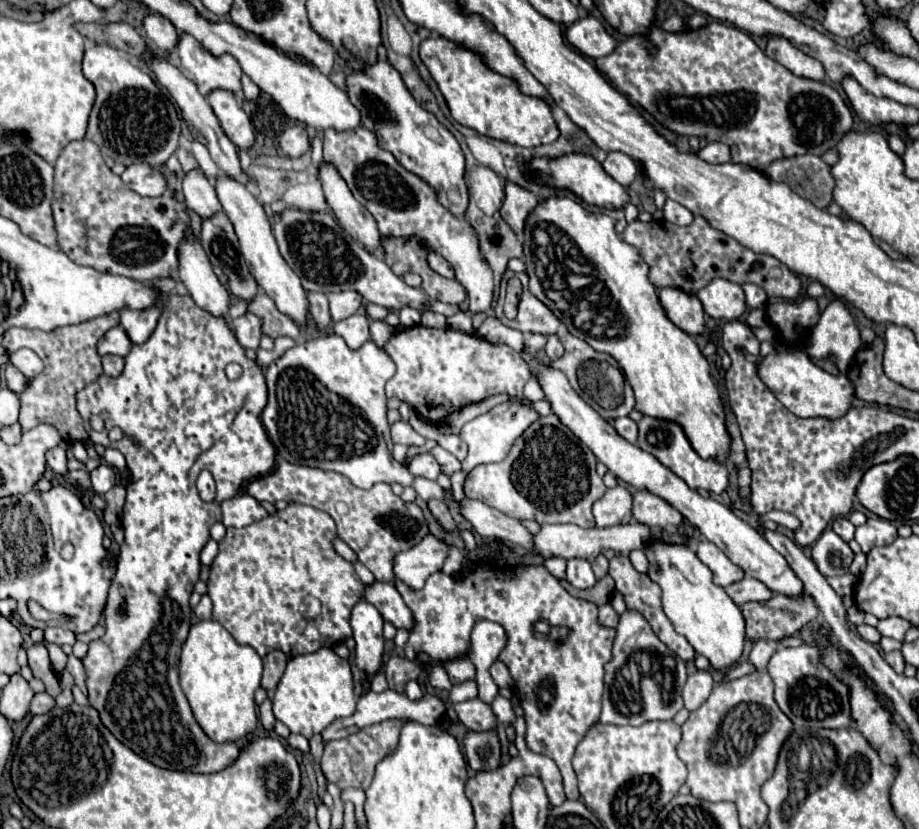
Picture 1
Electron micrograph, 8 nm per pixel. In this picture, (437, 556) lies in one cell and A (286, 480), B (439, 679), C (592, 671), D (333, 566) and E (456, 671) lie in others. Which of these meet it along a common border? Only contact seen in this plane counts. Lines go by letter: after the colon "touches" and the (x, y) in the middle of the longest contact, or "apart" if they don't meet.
A: touches (403, 551)
B: apart
C: touches (423, 585)
D: apart
E: apart

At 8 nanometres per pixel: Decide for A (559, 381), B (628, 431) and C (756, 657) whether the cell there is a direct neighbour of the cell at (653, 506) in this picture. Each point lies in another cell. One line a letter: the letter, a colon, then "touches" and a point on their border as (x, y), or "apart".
A: touches (663, 500)
B: apart
C: apart

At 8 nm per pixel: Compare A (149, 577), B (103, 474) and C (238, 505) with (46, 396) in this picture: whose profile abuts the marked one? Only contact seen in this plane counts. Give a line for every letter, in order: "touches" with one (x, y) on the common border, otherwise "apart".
A: touches (77, 409)
B: apart
C: apart

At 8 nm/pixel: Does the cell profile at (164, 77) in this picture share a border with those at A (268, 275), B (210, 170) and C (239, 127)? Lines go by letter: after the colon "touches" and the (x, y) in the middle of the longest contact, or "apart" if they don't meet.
A: touches (235, 180)
B: touches (209, 154)
C: touches (221, 125)

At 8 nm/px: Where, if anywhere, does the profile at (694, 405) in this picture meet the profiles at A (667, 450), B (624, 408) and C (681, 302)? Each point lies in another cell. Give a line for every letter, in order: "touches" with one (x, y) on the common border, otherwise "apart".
A: touches (686, 436)
B: touches (633, 392)
C: touches (669, 318)

